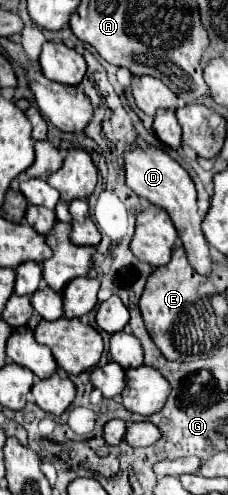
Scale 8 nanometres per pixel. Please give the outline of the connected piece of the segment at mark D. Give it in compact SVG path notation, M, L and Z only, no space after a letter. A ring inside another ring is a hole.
M127 144L125 146L125 154L123 154L123 162L125 162L125 180L127 186L141 198L147 198L151 204L161 206L163 210L167 210L167 214L171 216L177 234L183 242L183 248L187 252L189 264L203 276L211 274L211 254L209 254L209 246L205 242L203 230L201 230L201 222L203 218L197 214L197 192L195 192L195 184L189 178L187 170L183 170L167 152L163 152L161 148L155 146L139 146L139 144Z

